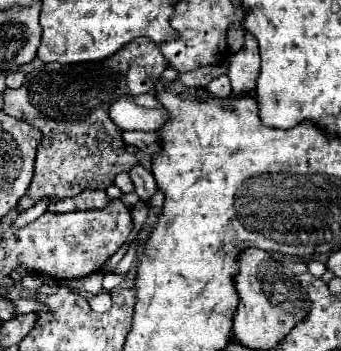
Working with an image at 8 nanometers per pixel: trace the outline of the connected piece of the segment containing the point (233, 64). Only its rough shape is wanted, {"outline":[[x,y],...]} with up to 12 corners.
{"outline":[[245,33],[245,47],[229,57],[231,97],[257,87],[259,47]]}

